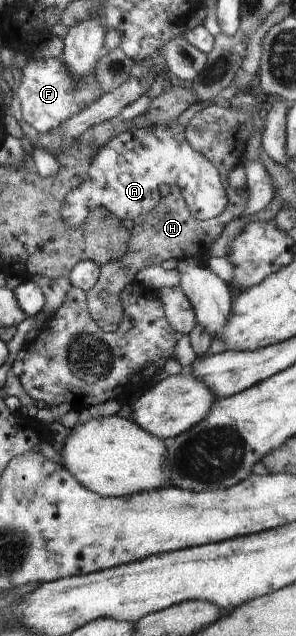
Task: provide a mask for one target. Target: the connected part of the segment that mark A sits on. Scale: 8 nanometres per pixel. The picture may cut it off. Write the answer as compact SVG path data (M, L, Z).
M176 119L167 124L129 127L93 159L88 179L68 195L62 209L62 219L70 228L77 227L82 215L98 207L106 208L121 221L148 215L160 202L160 184L172 186L178 182L194 219L217 218L228 205L228 189L221 179L219 165L189 146L185 128Z

